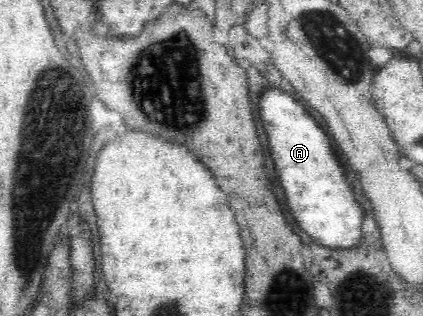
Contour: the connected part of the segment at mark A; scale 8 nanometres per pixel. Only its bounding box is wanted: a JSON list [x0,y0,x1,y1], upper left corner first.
[257,87,366,249]

